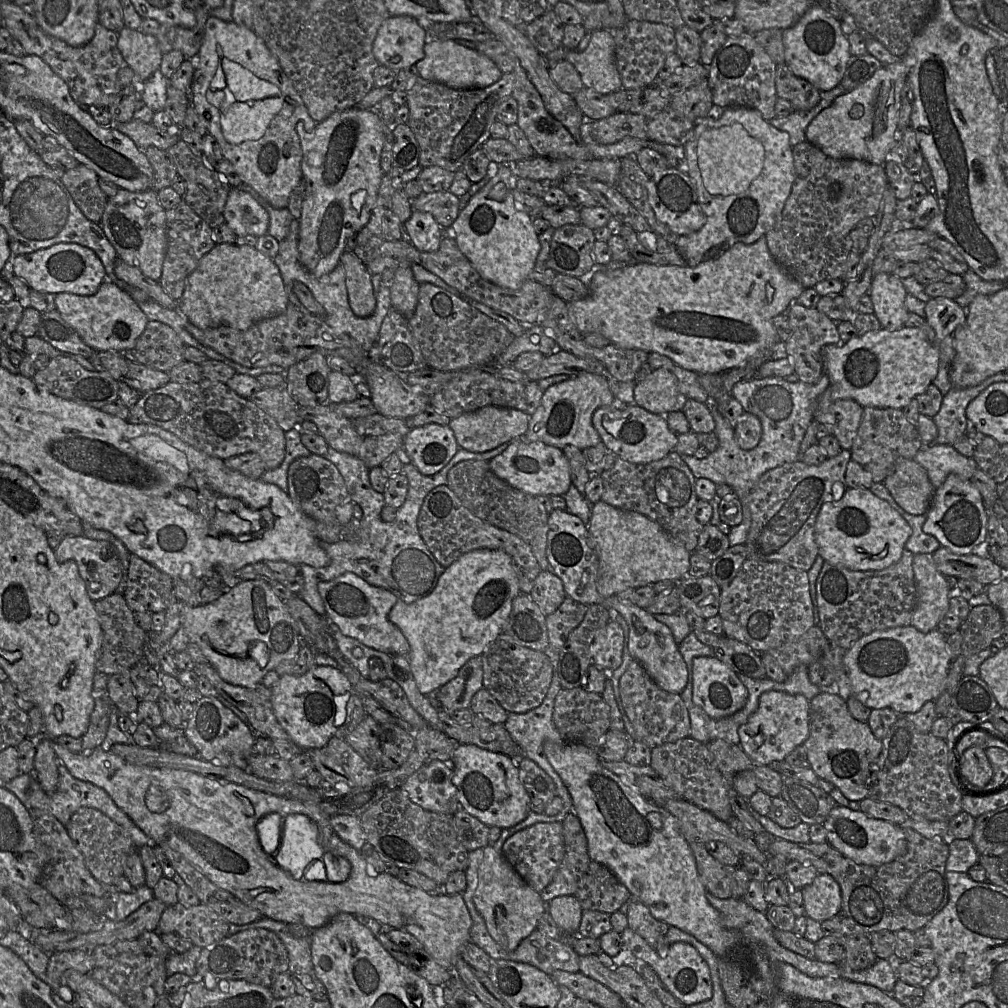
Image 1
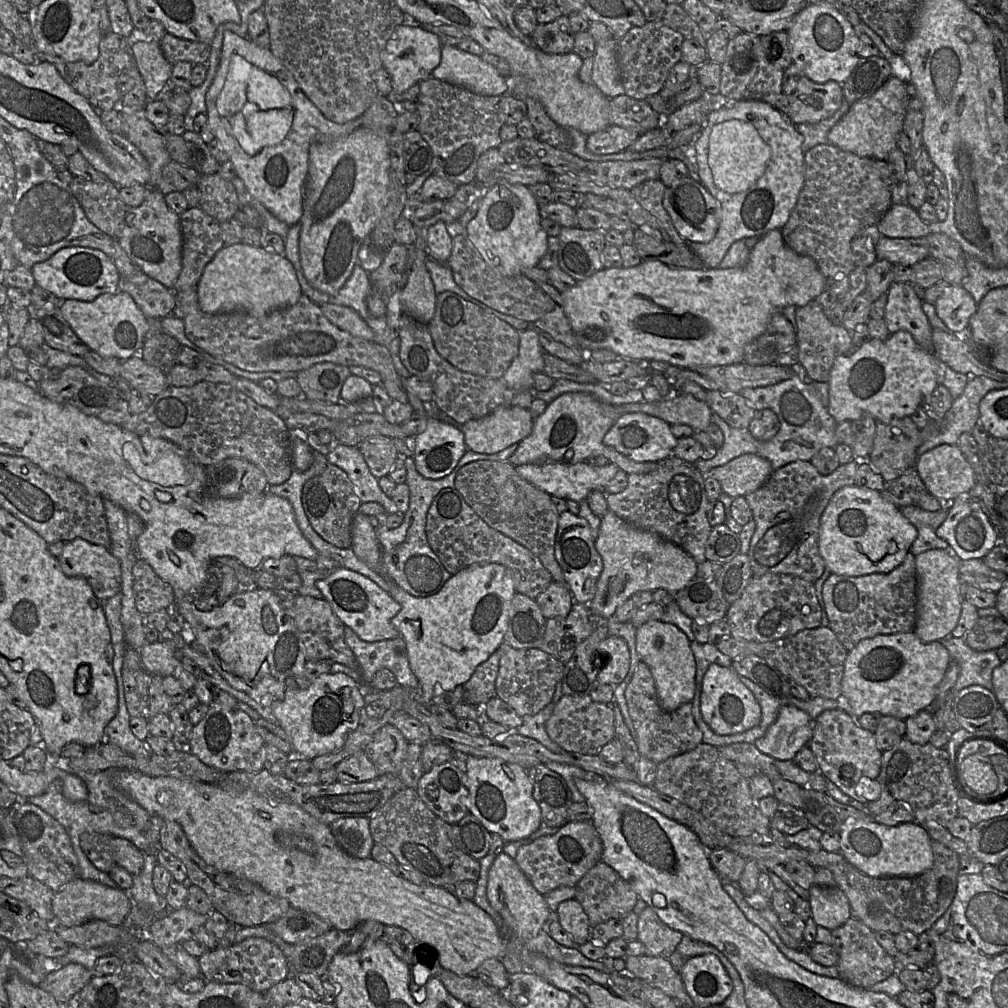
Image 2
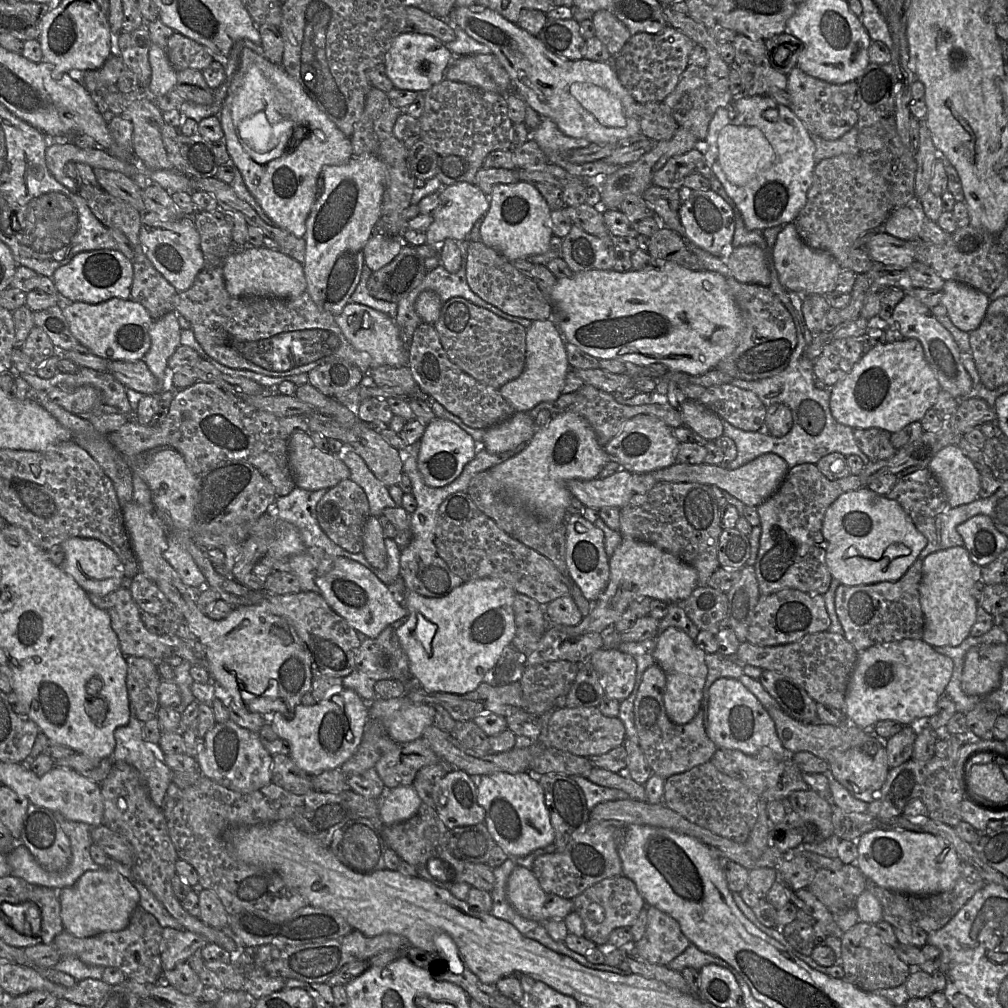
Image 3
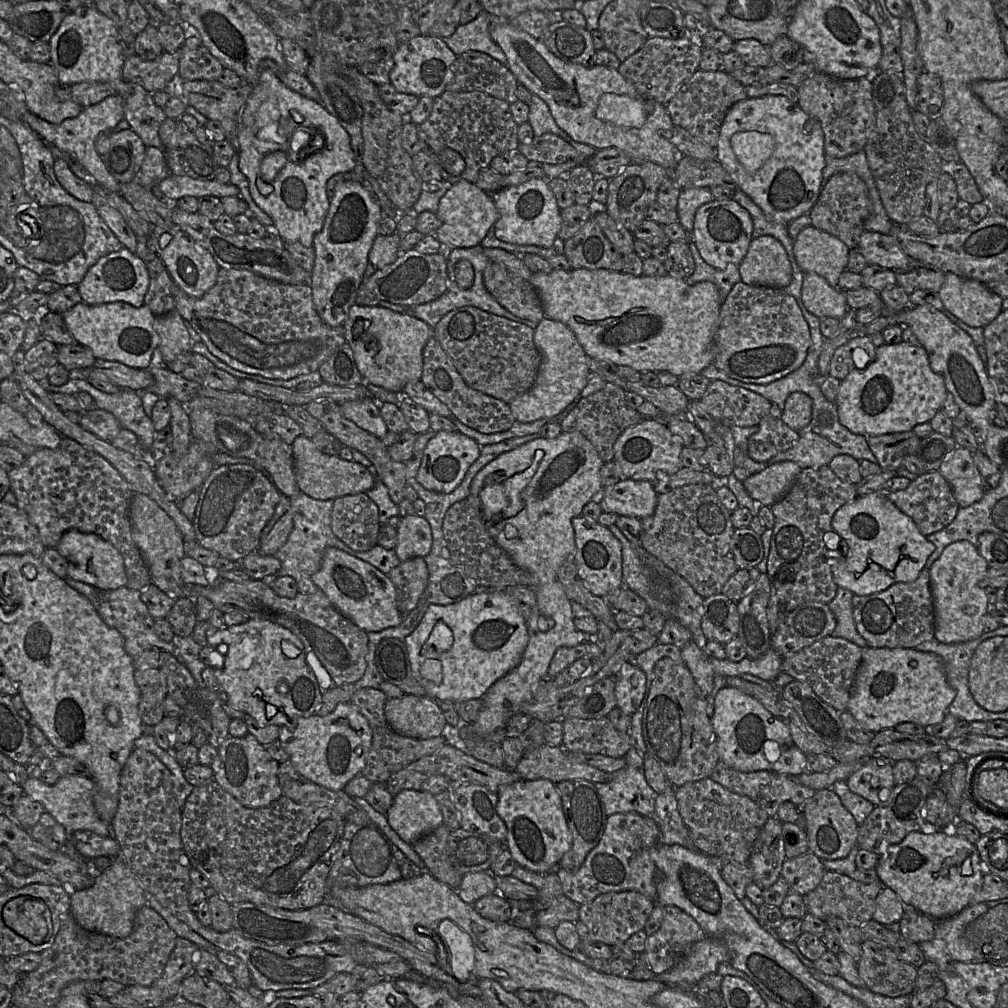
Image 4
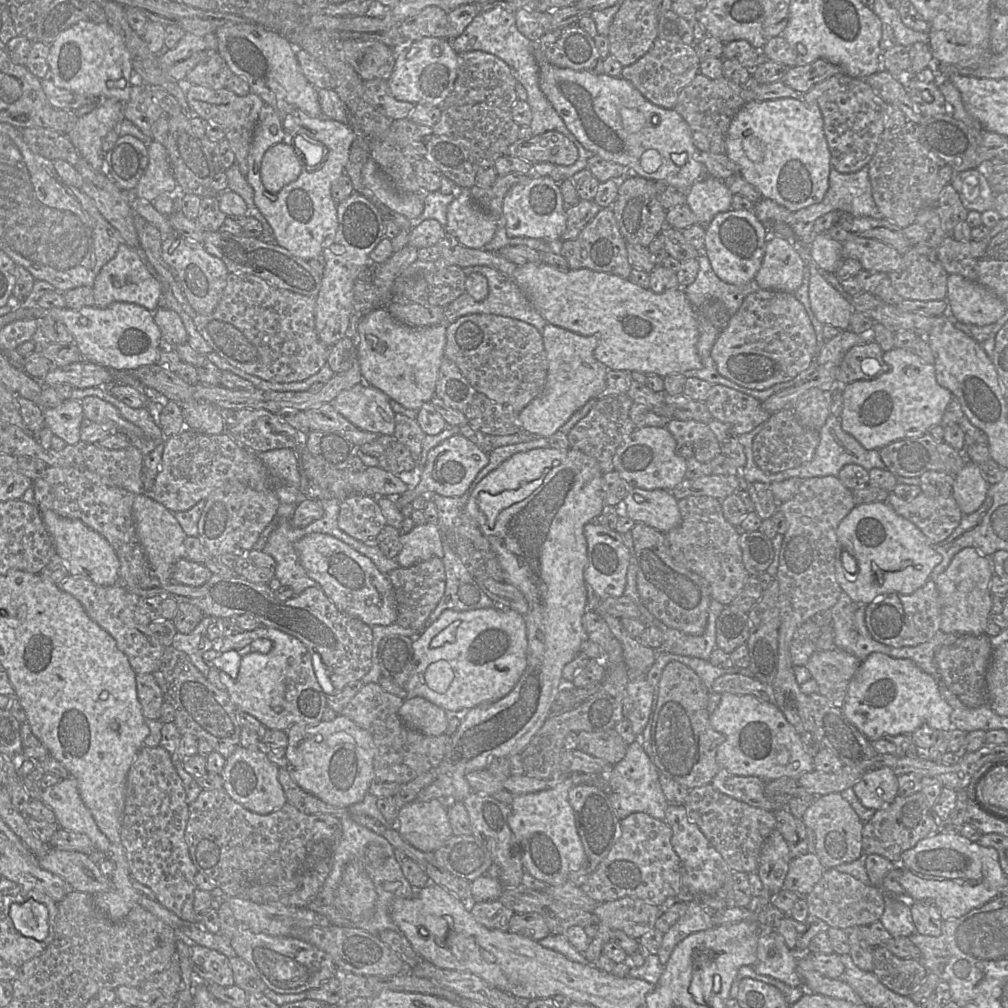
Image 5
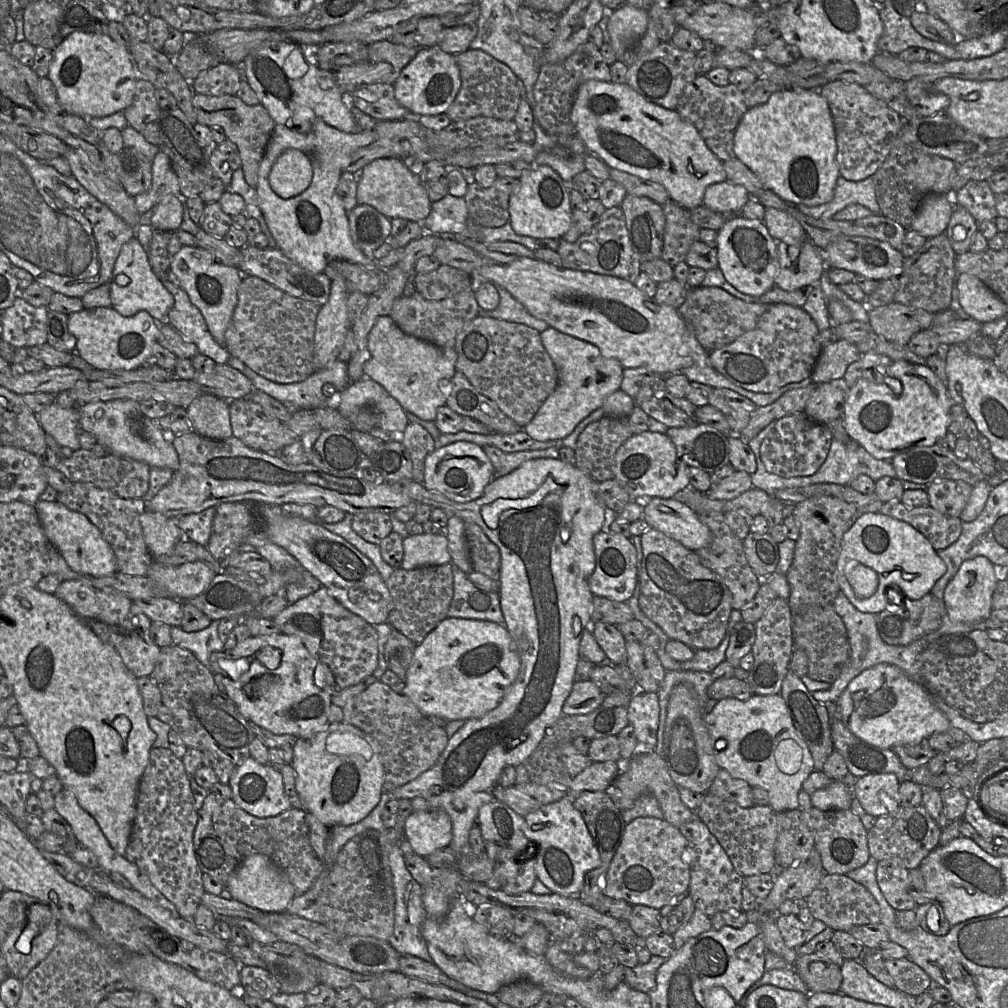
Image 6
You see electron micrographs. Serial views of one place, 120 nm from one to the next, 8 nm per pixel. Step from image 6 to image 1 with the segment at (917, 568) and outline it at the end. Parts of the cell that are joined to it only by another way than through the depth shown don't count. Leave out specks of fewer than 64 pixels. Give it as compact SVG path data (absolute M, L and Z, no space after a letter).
M847 488L839 500L825 502L815 524L815 539L822 558L854 571L883 570L898 562L911 534L907 521L867 488Z

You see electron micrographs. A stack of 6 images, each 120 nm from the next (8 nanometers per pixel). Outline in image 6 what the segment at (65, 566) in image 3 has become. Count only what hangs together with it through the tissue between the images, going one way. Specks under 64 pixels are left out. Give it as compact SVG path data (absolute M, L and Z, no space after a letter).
M38 501L35 509L43 532L72 570L83 575L103 577L118 571L117 558L101 531L84 514L57 501Z

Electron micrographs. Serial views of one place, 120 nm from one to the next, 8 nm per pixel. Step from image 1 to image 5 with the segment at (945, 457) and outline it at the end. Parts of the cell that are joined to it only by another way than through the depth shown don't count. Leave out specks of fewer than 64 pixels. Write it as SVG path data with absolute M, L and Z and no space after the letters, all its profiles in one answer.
M968 461L954 477L952 493L963 515L972 514L981 507L989 487L979 467Z

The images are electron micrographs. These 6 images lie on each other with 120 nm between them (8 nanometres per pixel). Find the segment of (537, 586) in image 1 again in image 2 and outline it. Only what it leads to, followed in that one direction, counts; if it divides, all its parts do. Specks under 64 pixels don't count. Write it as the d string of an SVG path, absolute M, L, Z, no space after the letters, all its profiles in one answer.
M552 581L535 599L546 619L566 617L574 603L573 596L566 584Z

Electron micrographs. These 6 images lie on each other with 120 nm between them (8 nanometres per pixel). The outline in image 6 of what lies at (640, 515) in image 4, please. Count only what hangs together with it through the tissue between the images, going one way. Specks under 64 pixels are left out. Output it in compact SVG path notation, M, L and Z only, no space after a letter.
M650 498L644 505L642 519L689 550L704 548L712 539L709 528L700 521L698 514L676 498Z

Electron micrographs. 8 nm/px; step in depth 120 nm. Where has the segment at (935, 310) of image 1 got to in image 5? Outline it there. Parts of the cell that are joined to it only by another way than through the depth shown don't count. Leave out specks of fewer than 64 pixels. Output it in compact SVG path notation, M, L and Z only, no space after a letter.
M957 274L948 275L946 302L954 318L965 325L995 324L1007 309L989 289Z

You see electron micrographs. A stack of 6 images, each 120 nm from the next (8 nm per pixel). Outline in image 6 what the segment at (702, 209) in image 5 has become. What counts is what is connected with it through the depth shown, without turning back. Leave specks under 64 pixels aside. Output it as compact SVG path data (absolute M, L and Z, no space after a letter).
M720 182L708 186L704 193L703 206L729 216L740 214L749 199L753 198L744 186Z

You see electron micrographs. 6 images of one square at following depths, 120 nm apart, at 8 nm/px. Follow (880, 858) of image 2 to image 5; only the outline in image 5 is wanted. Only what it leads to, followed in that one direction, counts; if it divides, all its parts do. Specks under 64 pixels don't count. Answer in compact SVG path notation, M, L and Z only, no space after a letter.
M935 833L920 840L913 848L904 852L896 868L901 871L900 884L914 902L931 902L939 910L943 921L959 918L971 910L981 907L1001 895L1006 884L997 851L980 846L959 833Z

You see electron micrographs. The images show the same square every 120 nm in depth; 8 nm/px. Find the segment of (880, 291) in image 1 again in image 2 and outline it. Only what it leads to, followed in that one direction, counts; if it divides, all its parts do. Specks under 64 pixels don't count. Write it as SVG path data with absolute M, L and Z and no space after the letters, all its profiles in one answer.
M893 282L886 294L887 304L885 306L883 319L886 322L887 328L889 329L891 334L899 330L907 331L913 336L914 340L920 347L933 354L933 327L929 323L929 320L922 309L922 302L924 300L921 300L921 298L919 298L912 284Z

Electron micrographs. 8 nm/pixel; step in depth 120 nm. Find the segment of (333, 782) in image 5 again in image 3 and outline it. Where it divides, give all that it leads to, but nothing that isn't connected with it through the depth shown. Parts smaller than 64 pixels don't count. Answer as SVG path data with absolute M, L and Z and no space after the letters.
M342 684L330 687L322 700L314 705L297 705L291 718L273 713L275 732L290 747L289 756L308 775L338 769L349 760L359 747L369 720L369 705L352 689Z

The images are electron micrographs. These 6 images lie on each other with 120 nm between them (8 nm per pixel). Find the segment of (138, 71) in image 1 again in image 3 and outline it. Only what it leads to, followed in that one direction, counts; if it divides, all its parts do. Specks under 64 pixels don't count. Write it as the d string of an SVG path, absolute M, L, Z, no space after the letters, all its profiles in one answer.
M153 43L149 49L149 63L152 73L148 92L156 97L166 95L176 86L177 71L170 63L166 51Z

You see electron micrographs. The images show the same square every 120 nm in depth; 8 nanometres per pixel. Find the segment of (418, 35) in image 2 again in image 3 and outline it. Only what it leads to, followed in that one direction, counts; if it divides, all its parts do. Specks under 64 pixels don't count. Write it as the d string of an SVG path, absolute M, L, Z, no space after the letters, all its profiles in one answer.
M404 31L391 44L383 62L394 88L425 92L444 79L455 56L446 45L431 35Z

